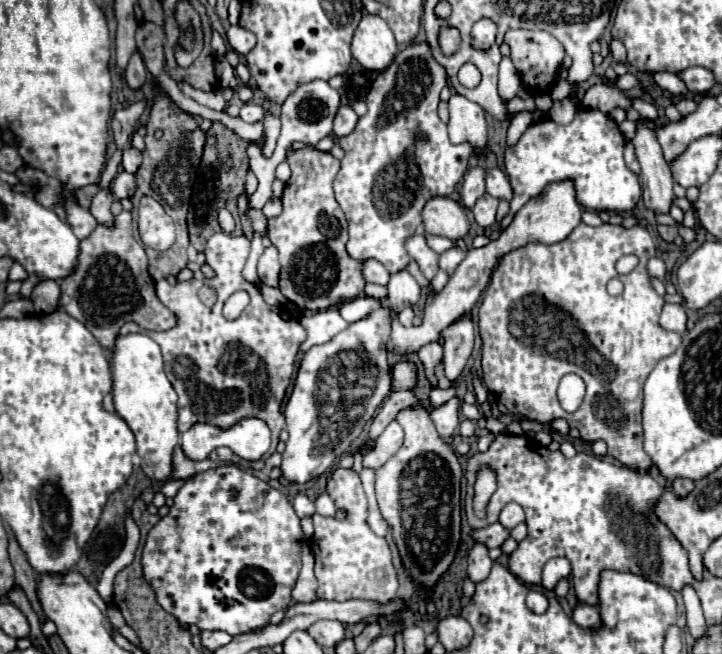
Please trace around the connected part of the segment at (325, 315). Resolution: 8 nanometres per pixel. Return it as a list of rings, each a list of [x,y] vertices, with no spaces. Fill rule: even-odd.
[[[328,308],[328,310],[316,312],[312,316],[304,316],[300,322],[308,330],[308,338],[299,347],[301,352],[306,352],[308,348],[312,348],[316,344],[328,342],[332,336],[336,336],[338,332],[348,327],[348,322],[342,318],[338,308]]]

